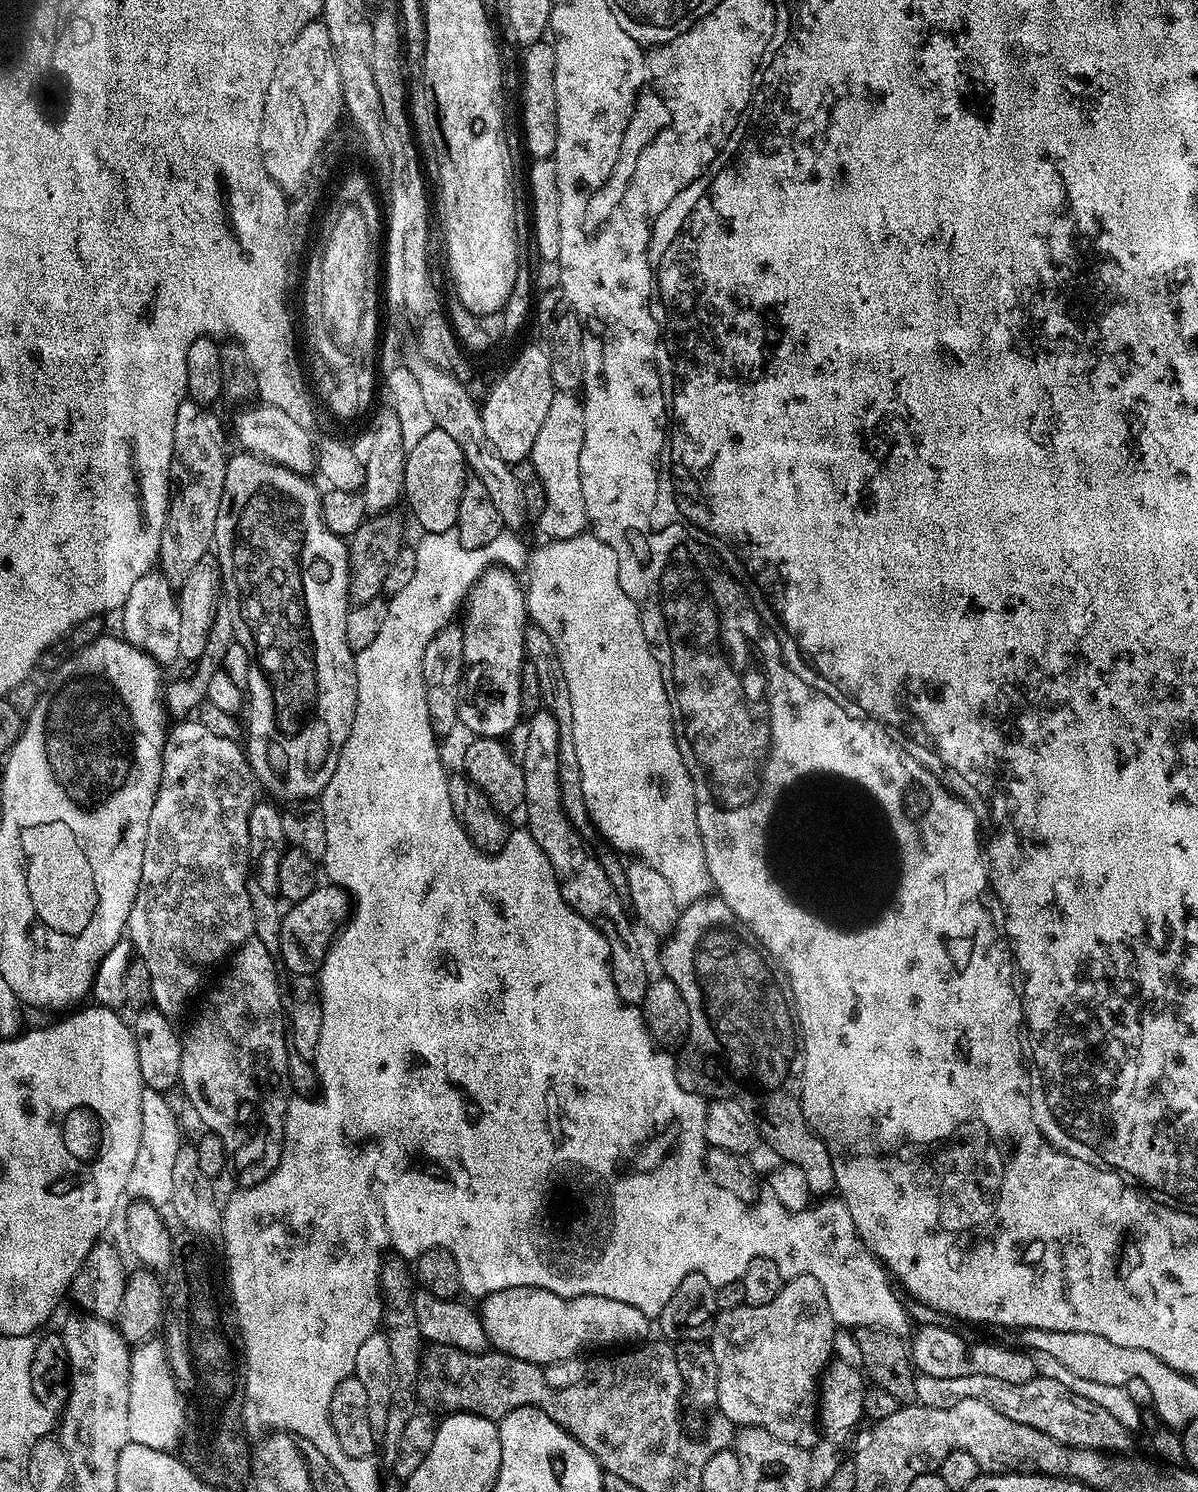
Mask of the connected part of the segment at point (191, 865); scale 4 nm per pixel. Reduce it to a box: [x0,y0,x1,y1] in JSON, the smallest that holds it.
[126,718,258,1018]

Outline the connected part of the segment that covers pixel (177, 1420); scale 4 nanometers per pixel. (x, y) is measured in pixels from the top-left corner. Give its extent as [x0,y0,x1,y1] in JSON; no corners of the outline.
[128,1338,184,1452]

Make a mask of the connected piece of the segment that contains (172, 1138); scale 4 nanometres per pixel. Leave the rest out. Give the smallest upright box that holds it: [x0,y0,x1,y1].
[130,1090,182,1206]

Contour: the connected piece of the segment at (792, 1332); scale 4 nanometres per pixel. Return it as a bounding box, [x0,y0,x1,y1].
[710,1275,837,1450]

